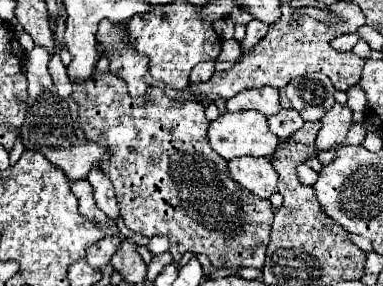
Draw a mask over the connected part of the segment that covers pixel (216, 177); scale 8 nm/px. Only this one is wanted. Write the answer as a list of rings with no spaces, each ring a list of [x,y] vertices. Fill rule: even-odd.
[[[98,72],[82,82],[72,82],[72,100],[78,104],[78,126],[84,130],[88,142],[102,146],[110,158],[100,162],[100,170],[112,180],[120,216],[124,224],[148,238],[166,234],[170,238],[170,254],[178,264],[186,252],[206,254],[214,268],[258,268],[264,266],[266,246],[270,240],[270,226],[274,210],[270,200],[262,200],[244,190],[228,174],[228,162],[214,154],[208,144],[208,120],[200,102],[174,102],[160,88],[148,90],[152,102],[144,104],[142,98],[132,98],[126,82],[112,72]]]

